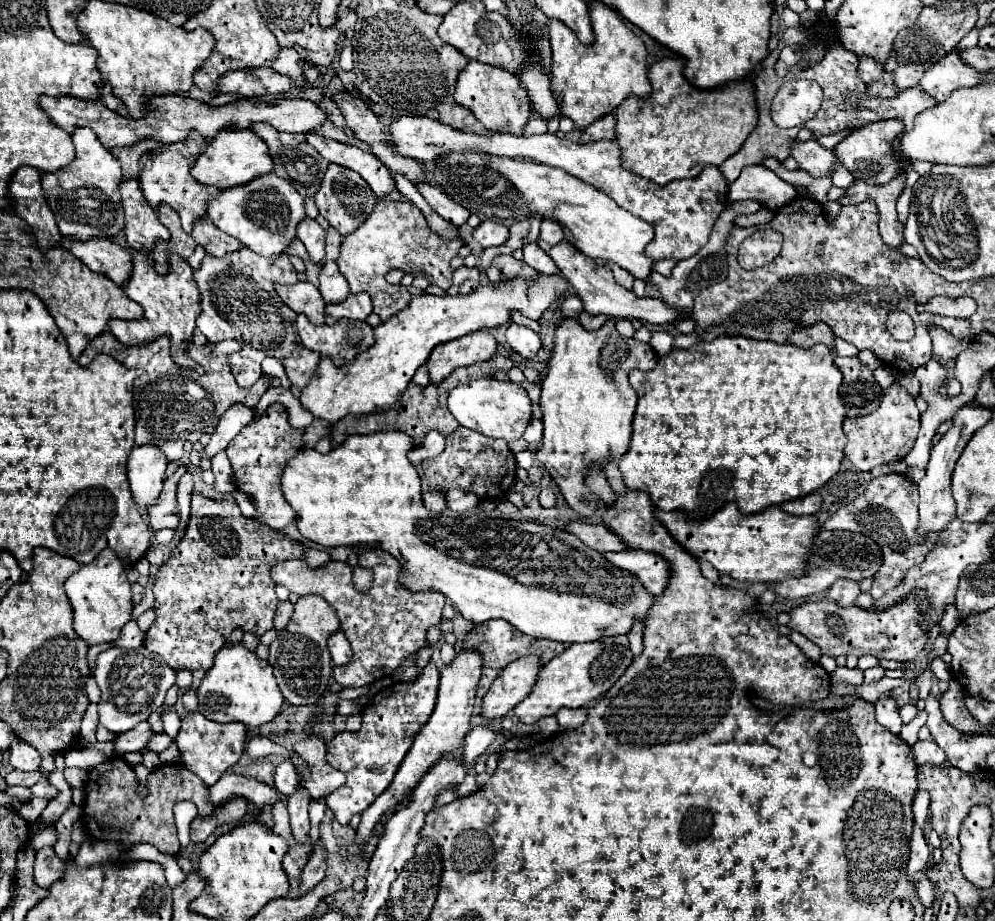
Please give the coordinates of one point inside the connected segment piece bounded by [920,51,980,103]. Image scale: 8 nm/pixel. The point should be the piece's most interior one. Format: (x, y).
(942, 78)

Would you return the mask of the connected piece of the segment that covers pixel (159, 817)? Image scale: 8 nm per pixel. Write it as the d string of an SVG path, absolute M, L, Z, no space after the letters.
M110 757L106 763L90 769L86 783L84 821L88 833L100 841L120 841L126 847L134 843L152 843L162 853L176 855L180 849L174 827L174 805L178 801L192 801L198 805L198 815L208 817L214 805L208 801L208 787L190 773L182 763L160 765L146 779L146 797L138 797L138 783L134 769L120 757Z

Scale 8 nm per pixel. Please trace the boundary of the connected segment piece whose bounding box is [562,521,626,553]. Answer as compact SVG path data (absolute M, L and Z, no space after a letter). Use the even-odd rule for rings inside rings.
M570 521L566 527L562 527L570 533L574 533L584 545L604 553L604 551L624 551L626 547L622 545L620 537L616 537L606 525L588 525L582 521Z

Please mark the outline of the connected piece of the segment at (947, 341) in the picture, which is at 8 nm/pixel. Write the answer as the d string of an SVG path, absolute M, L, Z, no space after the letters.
M932 327L930 329L930 337L932 337L932 343L934 343L932 357L938 359L940 363L946 363L950 359L956 359L958 353L962 353L966 347L974 345L972 339L956 339L954 335L946 333L940 327Z

